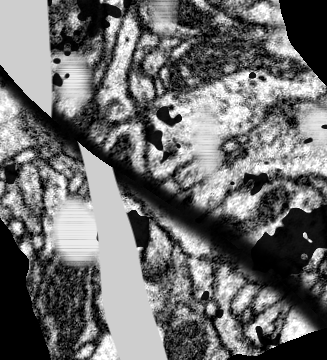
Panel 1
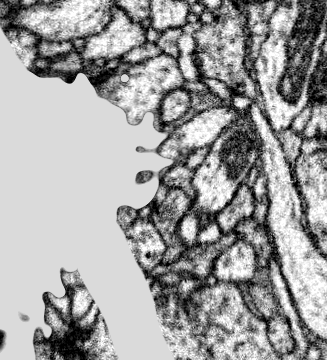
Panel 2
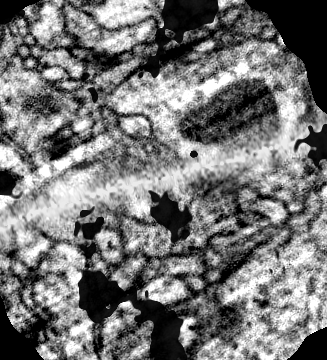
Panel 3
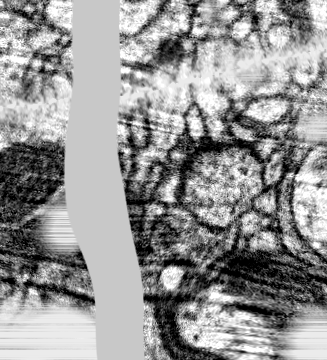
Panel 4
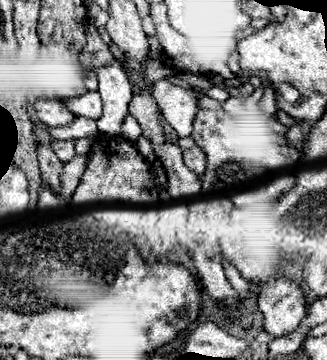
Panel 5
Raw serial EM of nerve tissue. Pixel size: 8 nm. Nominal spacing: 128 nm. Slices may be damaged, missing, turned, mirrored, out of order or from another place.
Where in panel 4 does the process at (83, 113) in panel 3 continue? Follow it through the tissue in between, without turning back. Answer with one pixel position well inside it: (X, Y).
(194, 125)

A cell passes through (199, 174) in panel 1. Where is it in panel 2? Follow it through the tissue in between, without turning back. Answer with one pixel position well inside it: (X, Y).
(178, 176)

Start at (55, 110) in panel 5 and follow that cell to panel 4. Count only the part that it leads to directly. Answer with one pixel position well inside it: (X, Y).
(265, 112)

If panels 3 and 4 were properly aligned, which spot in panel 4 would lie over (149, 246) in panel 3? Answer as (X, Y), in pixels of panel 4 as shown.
(239, 210)

